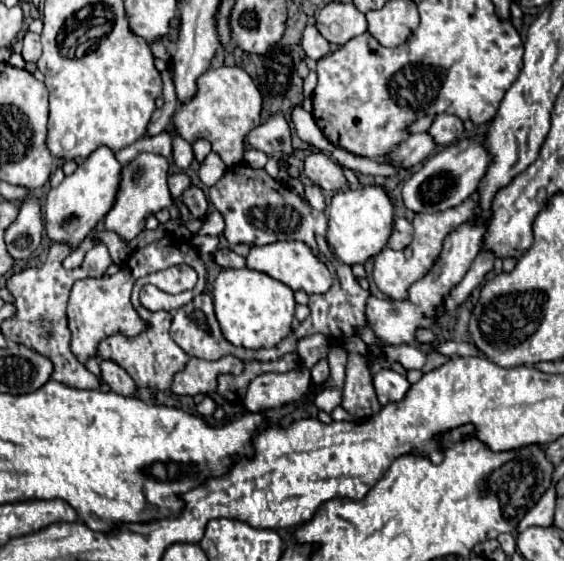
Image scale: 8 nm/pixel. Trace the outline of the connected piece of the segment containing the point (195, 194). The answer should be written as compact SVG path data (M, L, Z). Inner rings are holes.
M191 185L191 187L187 187L185 191L183 191L183 203L187 205L187 207L197 207L197 217L199 219L203 219L205 215L207 215L207 207L209 207L209 203L207 203L207 197L205 197L205 193L201 191L201 187L197 187L197 185Z

